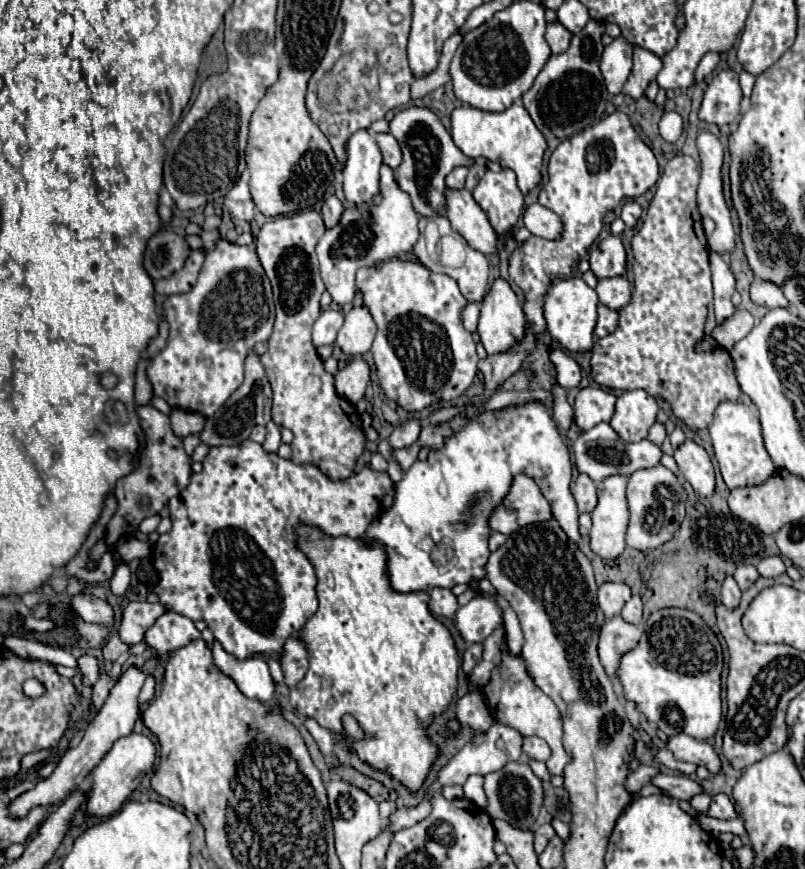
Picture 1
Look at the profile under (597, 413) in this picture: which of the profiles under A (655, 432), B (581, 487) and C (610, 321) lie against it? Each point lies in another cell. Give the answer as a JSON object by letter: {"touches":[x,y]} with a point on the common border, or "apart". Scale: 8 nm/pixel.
{"A":"apart","B":"apart","C":"apart"}

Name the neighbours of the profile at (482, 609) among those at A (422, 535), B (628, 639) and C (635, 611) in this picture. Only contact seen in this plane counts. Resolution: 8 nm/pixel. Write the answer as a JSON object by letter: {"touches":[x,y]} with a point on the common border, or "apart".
{"A":"apart","B":"apart","C":"apart"}

